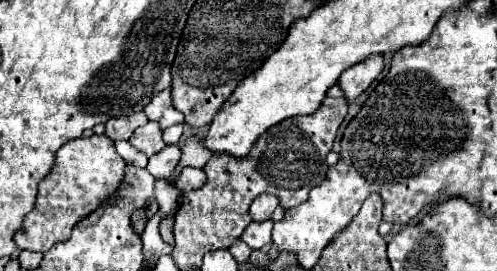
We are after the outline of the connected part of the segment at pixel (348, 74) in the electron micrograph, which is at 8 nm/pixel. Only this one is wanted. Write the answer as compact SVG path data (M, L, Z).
M369 56L369 60L363 60L361 64L347 68L339 78L339 86L345 90L345 98L351 100L365 92L369 84L381 74L383 66L385 66L383 56Z

